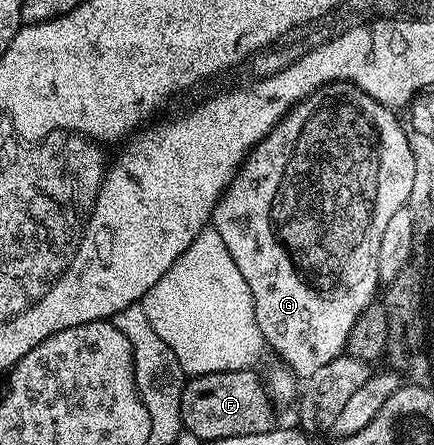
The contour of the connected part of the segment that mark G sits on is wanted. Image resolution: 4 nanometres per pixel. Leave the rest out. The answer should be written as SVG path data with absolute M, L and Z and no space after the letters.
M330 82L324 88L311 93L307 99L300 100L277 125L253 147L249 157L242 164L237 175L233 177L229 187L219 198L213 211L211 226L223 238L223 246L235 258L235 266L239 266L239 274L243 274L247 282L247 290L251 290L251 298L255 302L255 322L259 322L259 330L263 334L266 345L278 356L284 367L293 371L298 378L307 378L315 374L315 370L327 366L336 356L345 352L345 343L351 334L351 326L367 310L367 306L378 299L379 289L379 245L383 239L383 229L393 217L411 191L411 182L415 182L415 154L411 154L409 139L405 133L404 123L397 120L398 113L383 106L371 94L348 82Z

